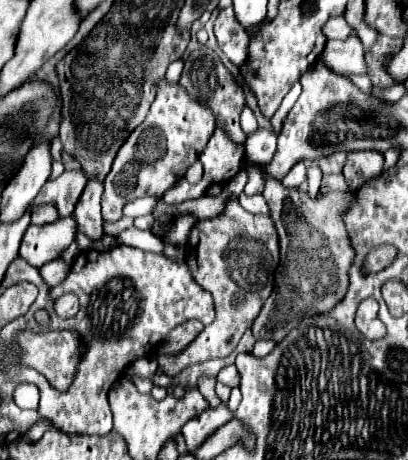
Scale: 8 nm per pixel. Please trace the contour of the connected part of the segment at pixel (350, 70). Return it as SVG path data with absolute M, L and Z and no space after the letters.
M354 30L342 42L330 40L322 52L322 58L328 64L328 68L332 68L340 76L342 74L366 74L364 46Z

